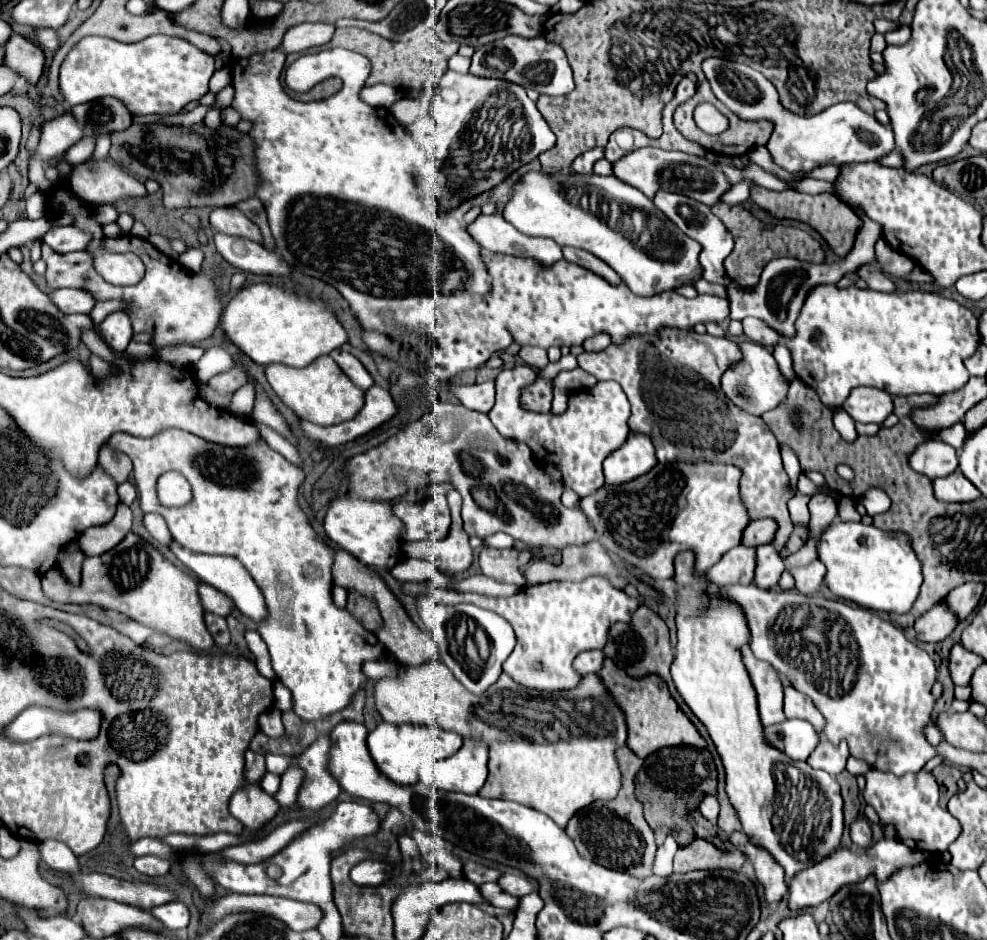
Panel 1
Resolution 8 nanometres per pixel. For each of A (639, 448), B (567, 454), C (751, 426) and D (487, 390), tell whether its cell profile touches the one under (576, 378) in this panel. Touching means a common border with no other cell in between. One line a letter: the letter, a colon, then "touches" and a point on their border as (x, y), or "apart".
A: apart
B: touches (563, 412)
C: touches (589, 373)
D: apart

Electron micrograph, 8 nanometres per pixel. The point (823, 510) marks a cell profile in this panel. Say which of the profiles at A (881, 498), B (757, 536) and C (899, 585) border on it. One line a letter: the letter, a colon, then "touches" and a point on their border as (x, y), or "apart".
A: apart
B: apart
C: touches (821, 530)

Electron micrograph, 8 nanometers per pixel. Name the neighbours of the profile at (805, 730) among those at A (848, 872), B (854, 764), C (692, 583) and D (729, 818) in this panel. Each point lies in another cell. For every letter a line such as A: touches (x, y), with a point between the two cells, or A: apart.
A: apart
B: apart
C: touches (778, 749)
D: apart

